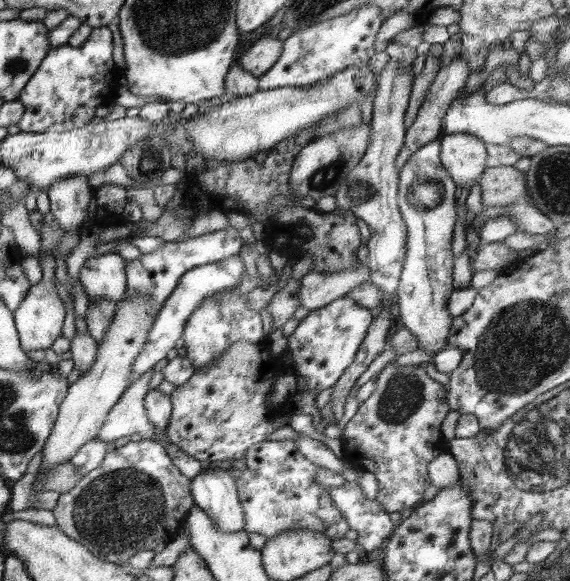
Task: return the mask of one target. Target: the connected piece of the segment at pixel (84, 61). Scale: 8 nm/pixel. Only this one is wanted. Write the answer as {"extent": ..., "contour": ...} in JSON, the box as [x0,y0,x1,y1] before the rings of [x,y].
{"extent":[17,26,117,134],"contour":[[[102,26],[93,28],[88,40],[82,46],[74,48],[66,44],[59,47],[51,47],[37,71],[30,77],[30,80],[25,84],[17,98],[25,108],[22,119],[18,121],[20,131],[52,132],[56,134],[56,132],[67,132],[76,128],[82,128],[96,120],[94,112],[98,106],[103,104],[113,106],[117,83],[112,75],[112,70],[115,68],[115,63],[112,59],[112,46],[112,32],[107,26]]]}

